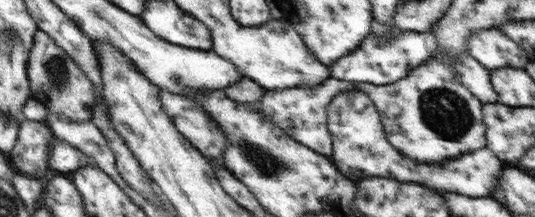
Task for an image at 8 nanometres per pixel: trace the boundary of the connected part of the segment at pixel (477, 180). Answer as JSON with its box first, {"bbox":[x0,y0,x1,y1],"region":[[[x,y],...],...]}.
{"bbox":[325,92,504,197],"region":[[[339,92],[325,108],[326,131],[332,141],[329,157],[346,178],[352,181],[364,177],[386,177],[400,182],[415,182],[441,192],[453,192],[467,197],[485,197],[496,189],[504,163],[485,147],[465,153],[442,163],[425,165],[401,155],[389,145],[379,111],[366,93]]]}

